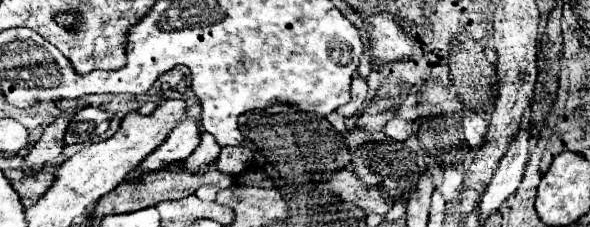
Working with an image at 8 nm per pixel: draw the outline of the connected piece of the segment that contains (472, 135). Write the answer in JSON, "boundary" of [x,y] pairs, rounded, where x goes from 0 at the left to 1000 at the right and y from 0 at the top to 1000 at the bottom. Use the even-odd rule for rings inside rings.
{"boundary":[[[810,498],[790,507],[783,524],[783,568],[786,568],[793,639],[800,656],[810,656],[820,630],[820,577],[827,568],[827,524],[817,515],[817,507],[810,507]]]}

